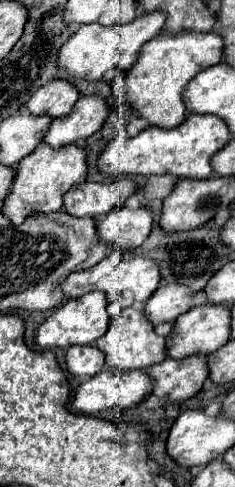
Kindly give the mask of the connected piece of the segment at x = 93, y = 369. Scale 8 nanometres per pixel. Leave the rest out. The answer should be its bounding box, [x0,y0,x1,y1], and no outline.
[67,346,105,376]

